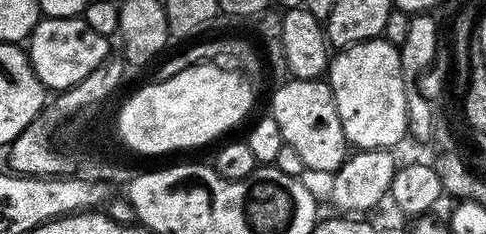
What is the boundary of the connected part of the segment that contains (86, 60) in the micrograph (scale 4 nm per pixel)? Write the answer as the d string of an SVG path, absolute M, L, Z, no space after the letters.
M42 17L29 34L27 53L35 76L39 76L46 91L60 92L70 90L72 86L79 84L79 80L91 76L91 72L95 72L95 68L99 68L99 64L103 64L110 57L109 45L110 39L95 32L95 28L91 28L91 24L87 24L84 17Z

